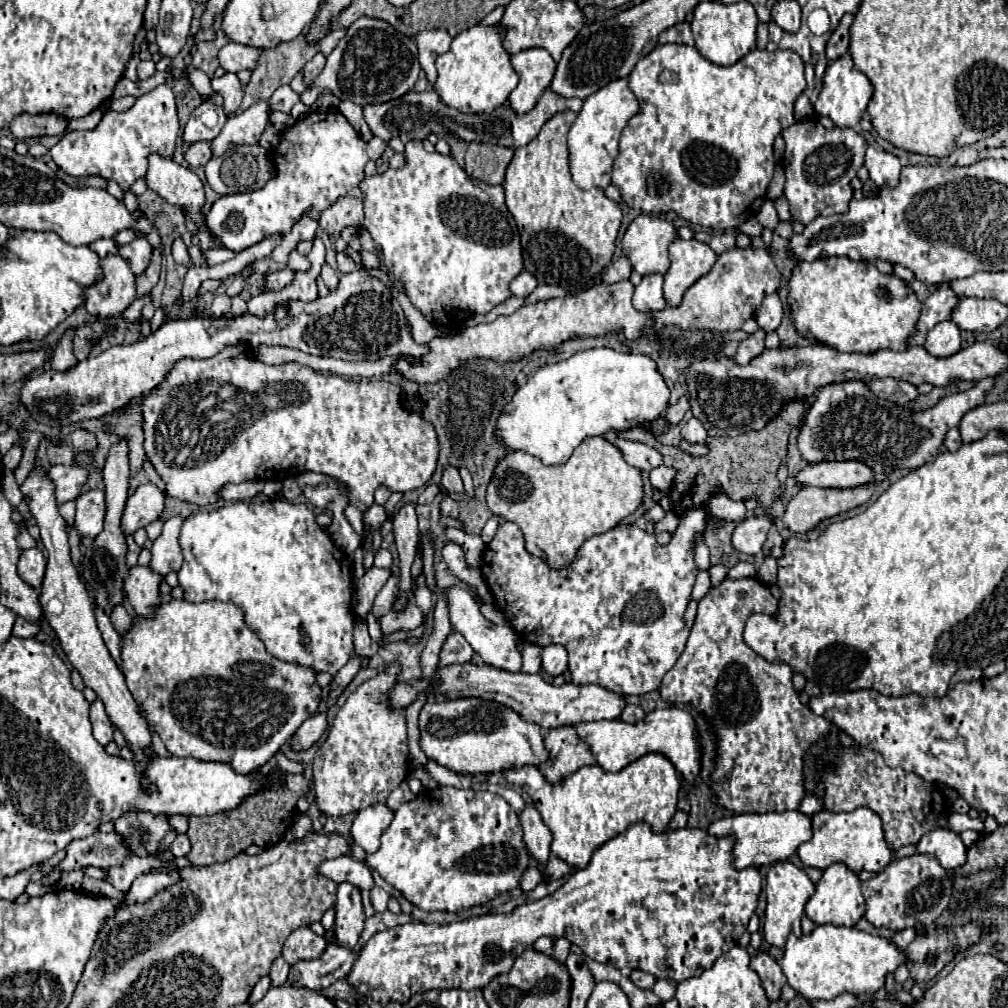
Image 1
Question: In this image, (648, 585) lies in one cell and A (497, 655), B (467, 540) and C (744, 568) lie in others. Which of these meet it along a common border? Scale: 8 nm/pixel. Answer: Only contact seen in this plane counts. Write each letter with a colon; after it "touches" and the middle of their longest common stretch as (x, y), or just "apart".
A: touches (512, 628)
B: touches (482, 555)
C: apart

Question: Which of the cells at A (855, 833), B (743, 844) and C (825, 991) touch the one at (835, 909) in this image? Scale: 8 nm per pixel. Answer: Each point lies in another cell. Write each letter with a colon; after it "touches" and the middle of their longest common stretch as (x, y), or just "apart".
A: touches (843, 864)
B: apart
C: touches (836, 924)

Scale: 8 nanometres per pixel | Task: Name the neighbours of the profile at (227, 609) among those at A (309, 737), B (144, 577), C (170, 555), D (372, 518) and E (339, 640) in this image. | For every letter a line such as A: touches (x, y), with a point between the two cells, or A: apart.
A: touches (301, 724)
B: touches (151, 613)
C: apart
D: apart
E: touches (252, 631)

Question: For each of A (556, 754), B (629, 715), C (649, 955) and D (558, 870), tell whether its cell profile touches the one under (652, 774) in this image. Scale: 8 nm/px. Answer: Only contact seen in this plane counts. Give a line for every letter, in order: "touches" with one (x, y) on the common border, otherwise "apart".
A: touches (564, 778)
B: apart
C: touches (622, 832)
D: touches (563, 860)

